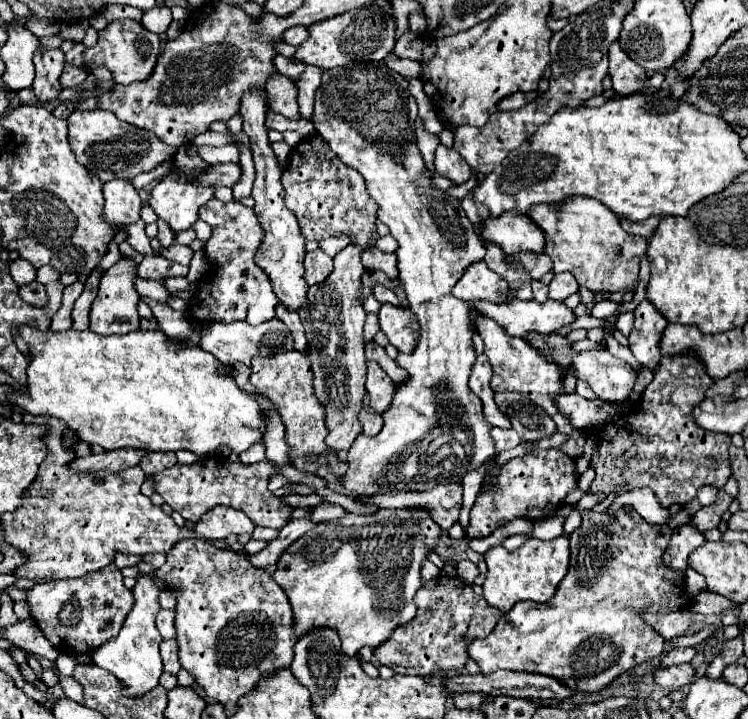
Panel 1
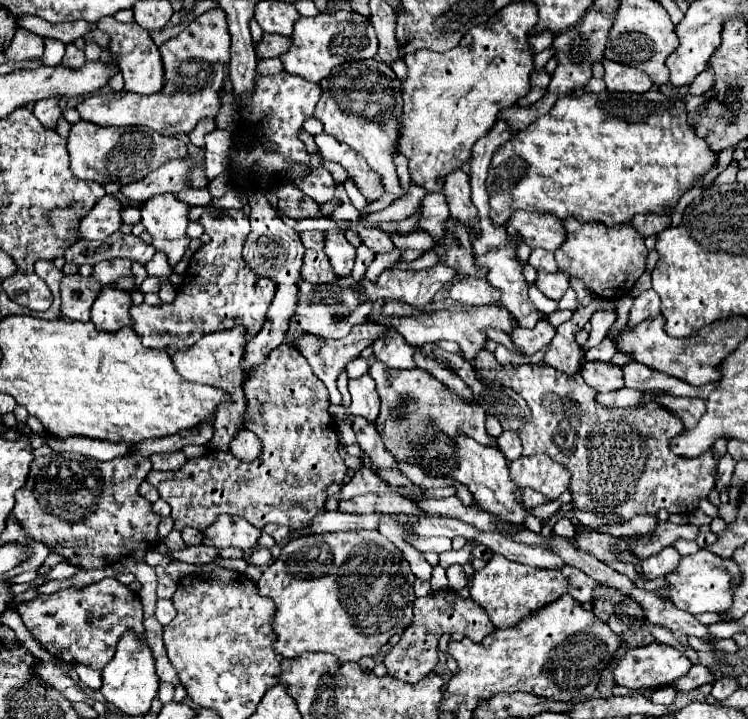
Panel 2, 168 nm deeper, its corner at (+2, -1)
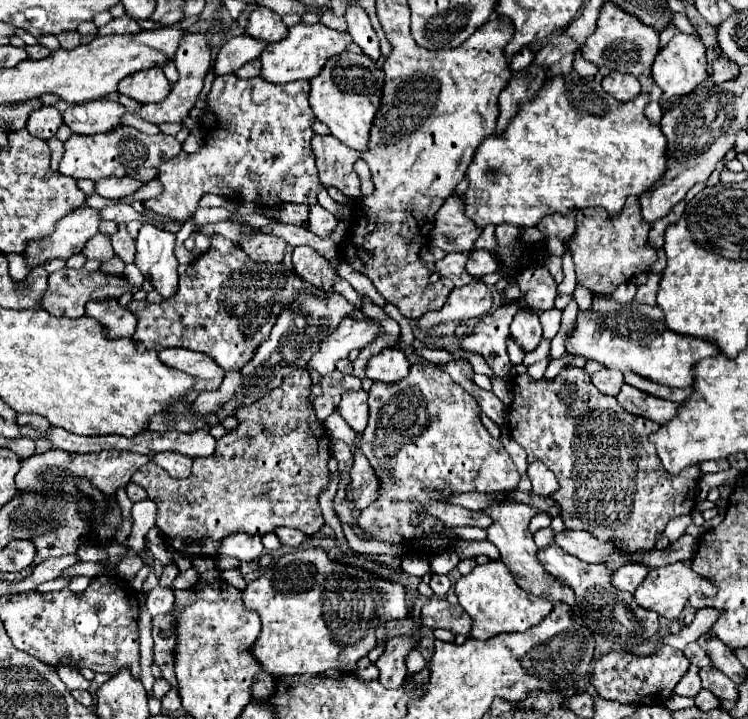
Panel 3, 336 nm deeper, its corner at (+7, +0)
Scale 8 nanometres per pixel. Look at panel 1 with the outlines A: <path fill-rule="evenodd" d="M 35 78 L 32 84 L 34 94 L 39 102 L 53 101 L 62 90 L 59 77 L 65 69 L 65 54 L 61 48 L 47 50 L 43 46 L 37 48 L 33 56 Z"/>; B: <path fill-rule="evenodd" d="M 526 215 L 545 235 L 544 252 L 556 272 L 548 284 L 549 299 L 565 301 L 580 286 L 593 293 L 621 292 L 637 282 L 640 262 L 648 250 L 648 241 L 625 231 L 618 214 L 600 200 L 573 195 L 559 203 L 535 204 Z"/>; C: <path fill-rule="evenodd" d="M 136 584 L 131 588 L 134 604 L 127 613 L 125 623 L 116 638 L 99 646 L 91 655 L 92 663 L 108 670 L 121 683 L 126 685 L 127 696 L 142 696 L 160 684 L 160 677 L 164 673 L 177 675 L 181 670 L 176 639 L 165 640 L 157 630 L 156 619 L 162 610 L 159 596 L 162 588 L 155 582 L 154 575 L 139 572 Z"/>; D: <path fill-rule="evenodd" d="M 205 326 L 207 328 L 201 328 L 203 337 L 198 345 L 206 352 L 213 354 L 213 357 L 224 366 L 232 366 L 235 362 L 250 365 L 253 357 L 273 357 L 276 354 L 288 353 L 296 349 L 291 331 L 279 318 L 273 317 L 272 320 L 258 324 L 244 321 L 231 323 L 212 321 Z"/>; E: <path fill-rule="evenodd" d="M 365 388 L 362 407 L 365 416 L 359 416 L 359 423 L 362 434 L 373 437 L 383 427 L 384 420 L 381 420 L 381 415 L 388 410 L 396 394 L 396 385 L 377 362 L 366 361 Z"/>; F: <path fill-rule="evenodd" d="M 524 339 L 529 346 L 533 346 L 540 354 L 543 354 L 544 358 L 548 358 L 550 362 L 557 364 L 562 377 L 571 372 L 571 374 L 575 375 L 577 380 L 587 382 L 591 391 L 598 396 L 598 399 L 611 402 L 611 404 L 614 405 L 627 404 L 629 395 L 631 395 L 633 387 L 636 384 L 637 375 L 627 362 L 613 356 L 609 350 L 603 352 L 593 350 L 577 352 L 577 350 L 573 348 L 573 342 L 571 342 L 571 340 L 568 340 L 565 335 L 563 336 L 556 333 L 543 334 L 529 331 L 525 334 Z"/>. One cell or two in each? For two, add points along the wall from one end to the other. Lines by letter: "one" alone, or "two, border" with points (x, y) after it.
A: one
B: two, border (556, 273), (568, 271), (580, 285)
C: two, border (163, 638), (159, 644), (159, 655), (164, 672)
D: one
E: two, border (366, 393), (369, 395), (367, 405), (373, 411), (381, 414)
F: one

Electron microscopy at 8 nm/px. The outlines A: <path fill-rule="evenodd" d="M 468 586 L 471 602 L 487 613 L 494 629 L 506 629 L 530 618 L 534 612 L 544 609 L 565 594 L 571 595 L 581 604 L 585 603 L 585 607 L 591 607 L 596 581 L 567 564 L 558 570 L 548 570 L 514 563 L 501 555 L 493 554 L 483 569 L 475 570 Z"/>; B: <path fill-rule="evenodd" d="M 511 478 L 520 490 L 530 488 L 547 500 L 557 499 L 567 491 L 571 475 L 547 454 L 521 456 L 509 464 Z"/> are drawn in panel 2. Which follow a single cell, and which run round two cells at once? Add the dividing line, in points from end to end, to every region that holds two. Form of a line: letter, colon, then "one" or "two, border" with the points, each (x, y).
A: one
B: one

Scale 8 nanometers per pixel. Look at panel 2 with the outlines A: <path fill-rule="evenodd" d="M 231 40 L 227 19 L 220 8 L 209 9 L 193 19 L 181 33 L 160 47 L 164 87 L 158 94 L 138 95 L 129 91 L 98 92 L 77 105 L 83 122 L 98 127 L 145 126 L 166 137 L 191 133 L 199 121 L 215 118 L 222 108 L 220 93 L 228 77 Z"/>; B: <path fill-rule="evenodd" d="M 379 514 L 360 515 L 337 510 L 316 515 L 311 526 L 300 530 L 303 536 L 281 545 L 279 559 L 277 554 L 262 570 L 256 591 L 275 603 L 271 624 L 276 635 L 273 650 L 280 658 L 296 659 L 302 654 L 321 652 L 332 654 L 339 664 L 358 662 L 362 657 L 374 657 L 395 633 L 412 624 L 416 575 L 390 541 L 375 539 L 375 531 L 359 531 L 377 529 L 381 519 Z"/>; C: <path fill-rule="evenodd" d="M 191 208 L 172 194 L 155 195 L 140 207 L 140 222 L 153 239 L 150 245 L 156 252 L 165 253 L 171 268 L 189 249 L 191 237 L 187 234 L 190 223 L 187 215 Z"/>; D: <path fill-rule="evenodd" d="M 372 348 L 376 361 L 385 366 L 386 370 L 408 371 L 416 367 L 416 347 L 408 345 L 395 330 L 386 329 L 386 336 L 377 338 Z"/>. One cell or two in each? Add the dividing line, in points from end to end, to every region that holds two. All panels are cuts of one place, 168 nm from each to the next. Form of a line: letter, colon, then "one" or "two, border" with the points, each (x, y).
A: one
B: two, border (358, 531), (356, 529), (348, 531), (321, 531), (303, 535)
C: one
D: one

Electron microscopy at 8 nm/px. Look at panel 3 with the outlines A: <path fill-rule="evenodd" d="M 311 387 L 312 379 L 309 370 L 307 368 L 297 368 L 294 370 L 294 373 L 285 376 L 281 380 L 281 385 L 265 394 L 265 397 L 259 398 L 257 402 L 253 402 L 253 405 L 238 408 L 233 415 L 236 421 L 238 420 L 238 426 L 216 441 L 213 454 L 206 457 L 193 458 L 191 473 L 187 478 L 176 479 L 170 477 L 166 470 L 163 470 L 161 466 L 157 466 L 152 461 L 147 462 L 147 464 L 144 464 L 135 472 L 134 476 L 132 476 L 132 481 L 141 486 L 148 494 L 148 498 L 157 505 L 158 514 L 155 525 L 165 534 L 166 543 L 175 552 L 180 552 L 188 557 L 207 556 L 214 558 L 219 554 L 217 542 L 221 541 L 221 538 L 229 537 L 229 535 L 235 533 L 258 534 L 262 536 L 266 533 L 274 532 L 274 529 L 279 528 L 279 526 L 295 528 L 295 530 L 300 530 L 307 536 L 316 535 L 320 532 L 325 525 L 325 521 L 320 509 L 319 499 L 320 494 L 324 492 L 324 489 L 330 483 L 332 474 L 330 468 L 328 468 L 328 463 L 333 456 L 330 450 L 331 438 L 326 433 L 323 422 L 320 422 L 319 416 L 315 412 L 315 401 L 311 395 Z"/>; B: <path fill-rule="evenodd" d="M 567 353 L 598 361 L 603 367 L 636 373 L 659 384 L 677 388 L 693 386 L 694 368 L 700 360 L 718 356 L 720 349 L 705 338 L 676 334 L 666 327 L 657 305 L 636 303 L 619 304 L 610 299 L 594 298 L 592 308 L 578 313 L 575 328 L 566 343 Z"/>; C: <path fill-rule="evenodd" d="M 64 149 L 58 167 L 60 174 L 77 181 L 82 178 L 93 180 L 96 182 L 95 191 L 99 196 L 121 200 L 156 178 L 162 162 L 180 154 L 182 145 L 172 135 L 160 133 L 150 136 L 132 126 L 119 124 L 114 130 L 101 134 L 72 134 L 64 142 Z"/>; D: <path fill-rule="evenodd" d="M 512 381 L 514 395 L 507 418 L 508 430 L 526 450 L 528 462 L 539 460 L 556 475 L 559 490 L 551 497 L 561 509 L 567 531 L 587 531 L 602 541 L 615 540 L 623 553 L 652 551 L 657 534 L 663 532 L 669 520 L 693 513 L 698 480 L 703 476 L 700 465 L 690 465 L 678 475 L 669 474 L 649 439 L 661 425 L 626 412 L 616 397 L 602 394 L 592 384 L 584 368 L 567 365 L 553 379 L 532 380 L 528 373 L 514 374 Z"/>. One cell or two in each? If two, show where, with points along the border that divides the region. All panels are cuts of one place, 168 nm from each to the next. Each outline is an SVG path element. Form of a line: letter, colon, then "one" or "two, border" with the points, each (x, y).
A: one
B: one
C: two, border (146, 182), (135, 180), (128, 176), (111, 176), (104, 177), (96, 183)
D: one

